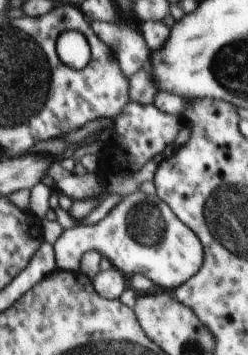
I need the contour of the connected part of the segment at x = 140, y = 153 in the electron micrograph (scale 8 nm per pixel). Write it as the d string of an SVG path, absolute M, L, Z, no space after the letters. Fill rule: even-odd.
M127 102L123 111L113 118L113 125L119 141L123 141L125 145L123 149L129 153L131 169L129 173L120 173L115 176L128 178L138 172L149 160L153 160L157 155L163 155L165 147L174 141L183 124L181 117L163 113L154 104L141 105L137 102Z

